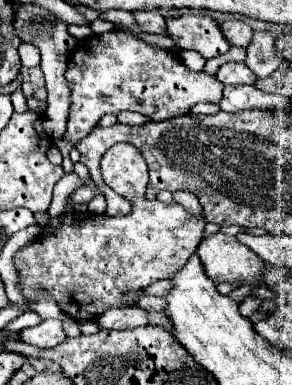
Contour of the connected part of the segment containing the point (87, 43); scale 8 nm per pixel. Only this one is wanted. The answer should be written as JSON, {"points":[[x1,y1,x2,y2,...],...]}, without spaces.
{"points":[[121,29,81,41,69,59,67,83,71,89,71,109,63,137,71,143,83,139,105,113,137,111,151,121,163,121,189,113,201,101,219,103,223,91,223,83,207,77,205,71,193,73,173,53,147,45]]}

